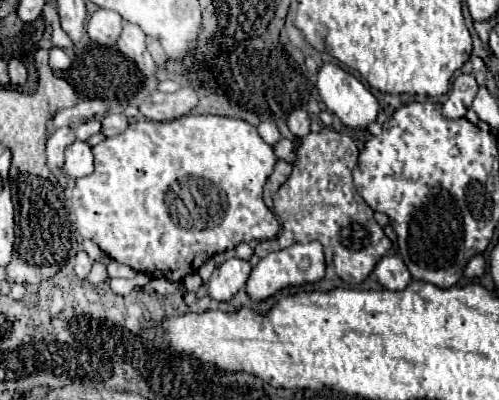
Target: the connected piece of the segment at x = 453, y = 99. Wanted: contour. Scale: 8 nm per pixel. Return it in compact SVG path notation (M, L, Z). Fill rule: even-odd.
M461 73L451 87L451 93L447 97L447 101L443 103L443 115L447 119L459 119L465 117L467 109L473 103L473 97L477 95L477 81L473 75L465 75Z

